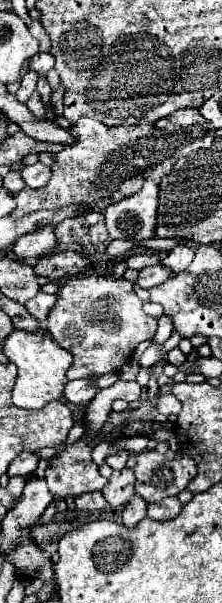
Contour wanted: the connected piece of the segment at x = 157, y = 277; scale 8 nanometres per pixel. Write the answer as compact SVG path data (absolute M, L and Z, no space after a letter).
M158 263L158 265L152 265L152 267L142 269L136 283L138 283L142 289L152 289L152 287L156 287L158 283L164 283L168 277L170 277L170 269L166 269L162 263Z

